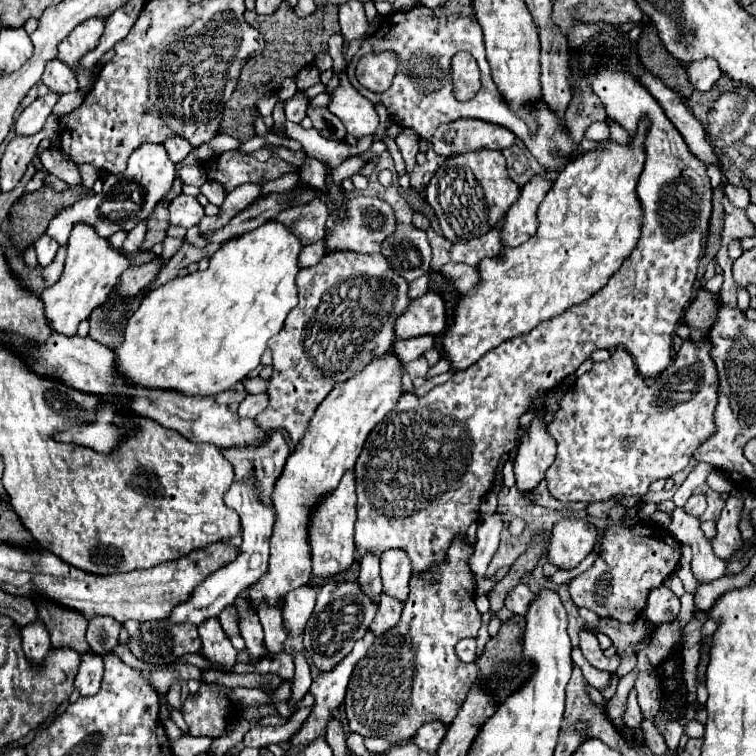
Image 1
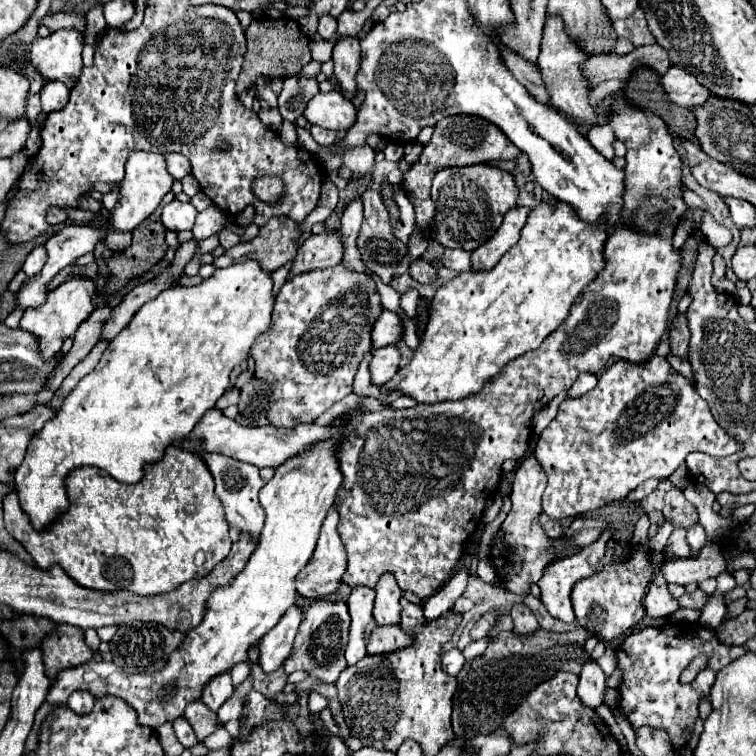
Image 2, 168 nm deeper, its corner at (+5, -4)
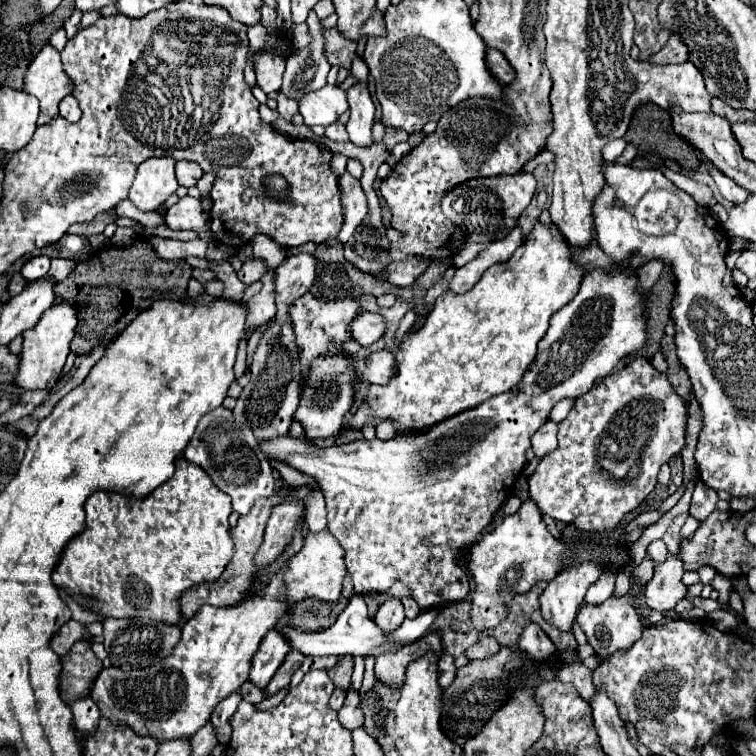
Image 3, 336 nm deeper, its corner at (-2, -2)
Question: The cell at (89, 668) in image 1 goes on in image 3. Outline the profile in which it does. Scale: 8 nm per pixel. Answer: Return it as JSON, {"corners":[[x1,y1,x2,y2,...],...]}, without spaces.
{"corners":[[87,696,81,700,75,700,71,704,71,712,73,712,73,722,75,722,75,730,83,736,95,732,95,728,99,726,99,718,101,712,97,708,97,704]]}

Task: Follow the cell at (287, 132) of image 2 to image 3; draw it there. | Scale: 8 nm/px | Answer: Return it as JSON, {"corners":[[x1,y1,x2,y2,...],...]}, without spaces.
{"corners":[[279,92,279,98,277,98,277,112,281,114,281,116,285,116,289,122,291,122,291,114,298,114,298,104,293,99,289,99,287,96,283,94,283,92]]}

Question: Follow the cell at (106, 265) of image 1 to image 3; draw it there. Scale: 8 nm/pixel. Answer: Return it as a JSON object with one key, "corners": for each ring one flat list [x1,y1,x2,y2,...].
{"corners":[[57,302,47,312,43,312,39,324,23,334,19,372,13,382,29,390,53,390,53,386,61,378,61,370,69,354,69,344,75,336,75,326,77,326,77,308,73,302]]}

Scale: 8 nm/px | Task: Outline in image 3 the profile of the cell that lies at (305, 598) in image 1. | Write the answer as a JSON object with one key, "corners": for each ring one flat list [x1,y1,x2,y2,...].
{"corners":[[273,628,271,632,267,632,267,636,263,636,263,644,259,644,259,652,255,652,251,660,249,682,257,688,265,688,289,650,291,646,279,630]]}

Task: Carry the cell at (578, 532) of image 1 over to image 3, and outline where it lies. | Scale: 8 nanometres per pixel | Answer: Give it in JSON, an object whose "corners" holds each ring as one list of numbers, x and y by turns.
{"corners":[[585,562,575,568,559,572,539,596,539,606,545,622,561,632,571,630,577,610,591,584,601,576,601,566,595,562]]}

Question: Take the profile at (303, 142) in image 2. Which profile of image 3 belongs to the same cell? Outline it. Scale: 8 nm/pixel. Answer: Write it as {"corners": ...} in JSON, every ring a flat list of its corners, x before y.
{"corners":[[313,12,307,18,307,26,311,36,309,46,293,50,283,72,281,92,285,92,293,100,301,100,301,96,305,96,307,92,323,88,327,84,327,74,331,68,325,58,325,38,321,32,321,24]]}

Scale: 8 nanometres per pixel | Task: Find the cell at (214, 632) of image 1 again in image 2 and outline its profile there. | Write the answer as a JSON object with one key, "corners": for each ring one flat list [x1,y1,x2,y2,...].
{"corners":[[218,674,216,678,212,678,212,682,208,682,208,686,204,686,202,690,202,702,210,708,210,710,218,710,234,692,232,686,232,676,228,674]]}

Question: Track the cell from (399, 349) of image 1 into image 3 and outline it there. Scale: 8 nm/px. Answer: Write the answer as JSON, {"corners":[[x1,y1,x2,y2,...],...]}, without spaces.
{"corners":[[379,350,359,360,353,360,351,356,343,356,343,352,339,354,329,352,327,356,319,356,319,360,311,364,311,374,307,376,307,380,303,380,299,408,295,410,295,420,303,426,305,436,311,440,335,436,343,426,345,414,355,402,355,394,357,394,355,382,387,384,389,378,393,376,393,366,395,366,395,358,389,350]]}

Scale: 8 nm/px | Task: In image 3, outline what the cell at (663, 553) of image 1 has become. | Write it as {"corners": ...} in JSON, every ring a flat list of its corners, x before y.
{"corners":[[627,594,623,598,609,598,601,606,589,606,589,604,581,606,581,610,577,614,577,624,585,632,587,642,595,650,595,656,607,658,607,656,615,654,617,650,631,648,631,644,635,644,635,640,639,640,643,626,641,626,641,616,639,616,637,608,633,606,633,600,635,598,631,594]]}

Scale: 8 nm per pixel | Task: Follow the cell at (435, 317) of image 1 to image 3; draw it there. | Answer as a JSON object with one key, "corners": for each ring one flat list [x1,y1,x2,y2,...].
{"corners":[[361,312,361,316,355,316,355,320,351,320,351,338,361,346,377,342,383,334,385,334,385,322,379,314]]}

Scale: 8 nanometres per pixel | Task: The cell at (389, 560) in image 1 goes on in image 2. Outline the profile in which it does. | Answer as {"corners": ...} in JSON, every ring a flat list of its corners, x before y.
{"corners":[[382,574,376,584,376,602,374,602,374,620,376,624,396,624,400,622,400,596,402,590,396,584,392,574]]}

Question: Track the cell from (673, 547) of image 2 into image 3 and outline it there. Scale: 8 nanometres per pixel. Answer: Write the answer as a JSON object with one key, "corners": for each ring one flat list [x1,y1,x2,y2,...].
{"corners":[[667,556,663,564,655,568,651,582,645,586,645,602,651,610,665,612,673,610,679,600,685,598,687,588,683,584,683,562,679,558]]}

